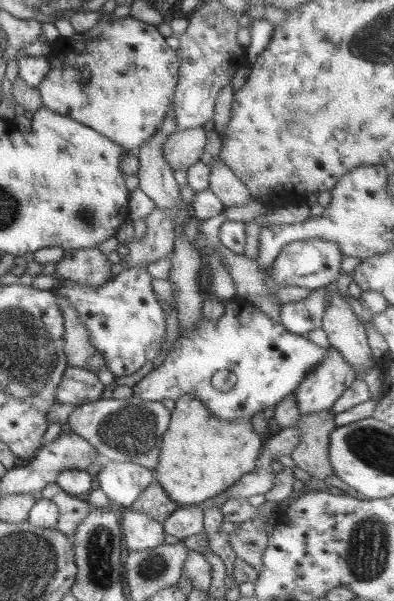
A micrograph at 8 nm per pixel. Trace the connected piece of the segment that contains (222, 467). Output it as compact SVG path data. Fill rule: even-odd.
M184 394L174 401L175 408L170 412L170 423L160 443L159 462L154 471L155 481L167 491L173 502L197 507L202 502L208 503L213 496L223 494L225 489L233 486L244 474L258 469L257 460L264 444L249 419L223 420L192 394Z

